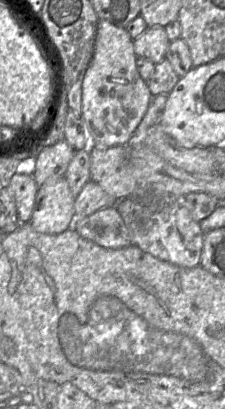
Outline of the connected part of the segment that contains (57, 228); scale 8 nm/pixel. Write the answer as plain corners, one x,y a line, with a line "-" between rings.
65,177
49,179
38,189
29,223
39,233
60,234
76,220
74,202
75,196

